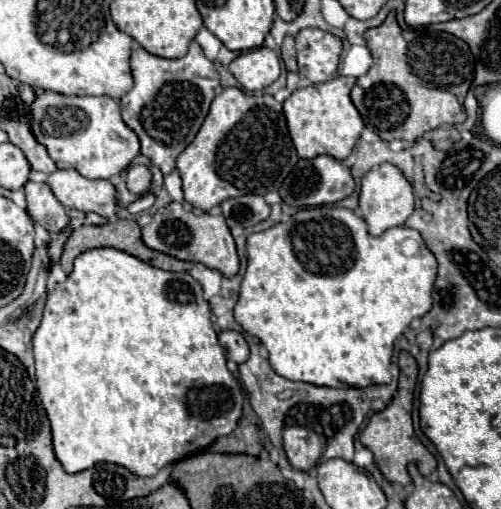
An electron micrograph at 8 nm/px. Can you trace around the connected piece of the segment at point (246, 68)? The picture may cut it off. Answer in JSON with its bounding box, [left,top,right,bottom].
[229,46,281,90]

